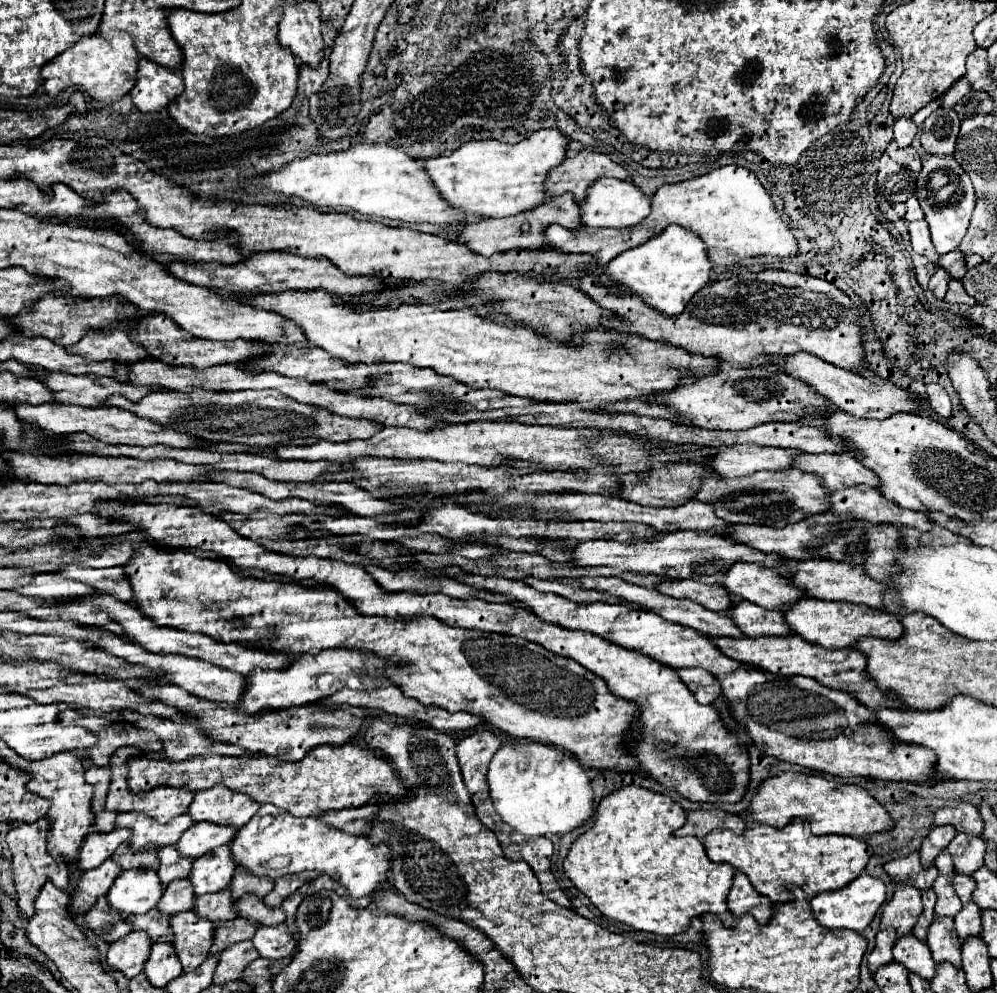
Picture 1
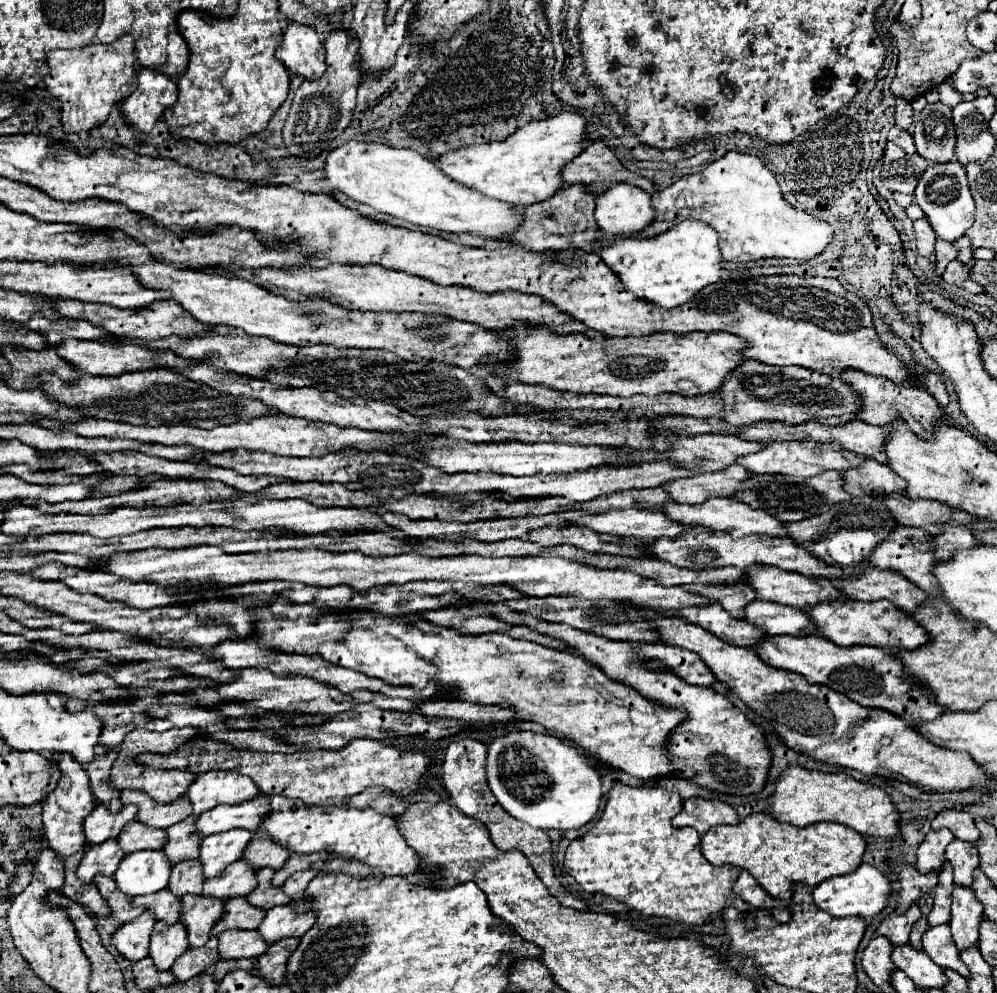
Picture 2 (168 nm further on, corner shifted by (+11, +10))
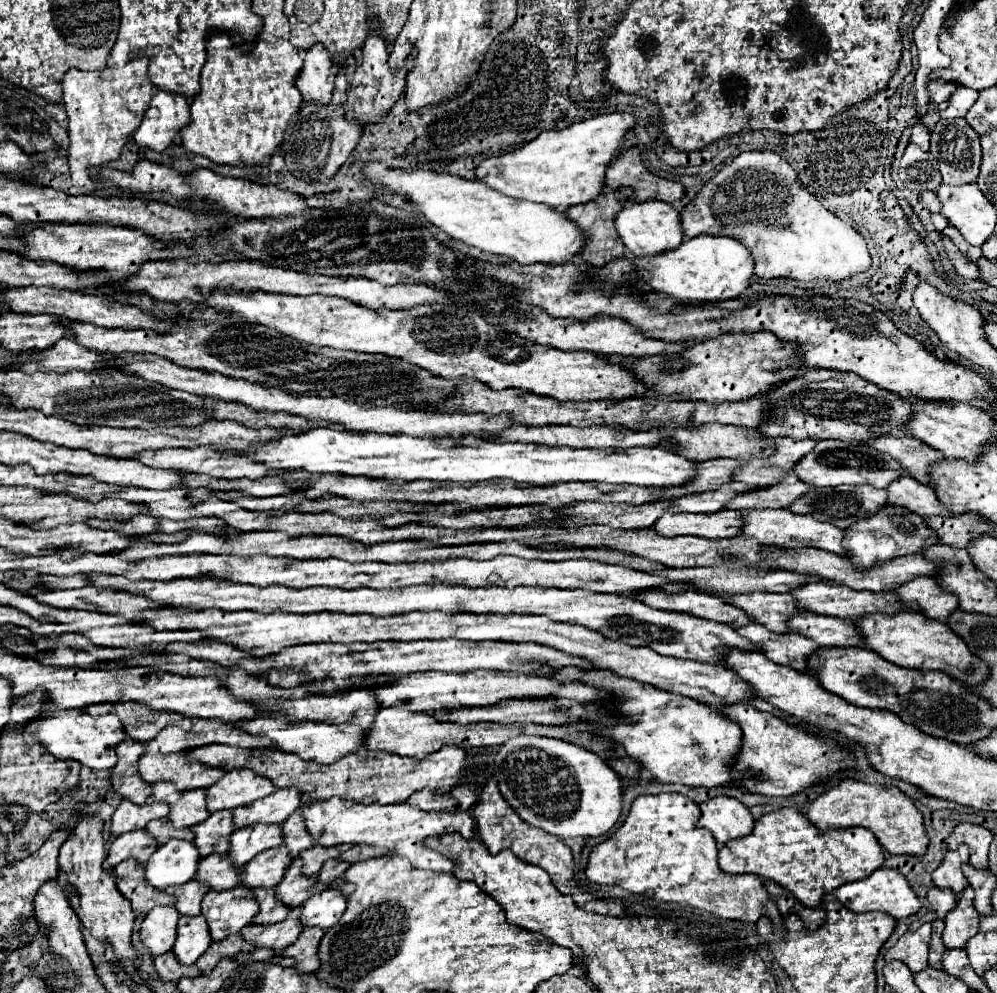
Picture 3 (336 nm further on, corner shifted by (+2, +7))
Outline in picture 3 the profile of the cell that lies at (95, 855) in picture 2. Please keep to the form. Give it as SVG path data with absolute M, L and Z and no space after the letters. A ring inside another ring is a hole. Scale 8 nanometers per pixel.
M146 830L126 832L112 842L104 868L110 870L126 858L136 858L140 864L146 864L156 850L158 850L158 842Z

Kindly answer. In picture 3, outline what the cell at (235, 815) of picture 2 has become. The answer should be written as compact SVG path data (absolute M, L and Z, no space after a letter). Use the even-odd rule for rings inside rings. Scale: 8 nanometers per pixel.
M296 788L276 790L268 798L262 798L260 802L238 806L234 810L234 824L236 828L244 828L254 822L282 824L300 806L300 800L302 800L302 794Z

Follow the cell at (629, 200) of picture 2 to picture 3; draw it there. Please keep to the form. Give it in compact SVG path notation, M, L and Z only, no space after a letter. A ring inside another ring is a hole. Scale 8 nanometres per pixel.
M648 200L642 204L626 204L618 216L616 216L616 230L626 244L628 252L636 256L652 256L652 254L664 254L664 250L672 250L680 246L684 240L684 232L680 228L680 212L676 206L668 202Z

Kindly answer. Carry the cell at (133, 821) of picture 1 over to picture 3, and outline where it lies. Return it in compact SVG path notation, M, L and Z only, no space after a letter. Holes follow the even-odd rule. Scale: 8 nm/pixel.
M156 782L152 784L152 796L154 802L168 802L170 814L168 820L174 824L174 828L190 828L200 822L204 822L210 814L206 808L204 788L200 790L176 790L170 782Z

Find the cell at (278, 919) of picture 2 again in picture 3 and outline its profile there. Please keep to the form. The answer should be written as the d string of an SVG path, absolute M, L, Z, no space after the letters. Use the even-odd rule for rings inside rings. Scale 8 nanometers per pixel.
M324 890L302 904L302 924L306 928L332 928L346 910L346 896L340 890Z

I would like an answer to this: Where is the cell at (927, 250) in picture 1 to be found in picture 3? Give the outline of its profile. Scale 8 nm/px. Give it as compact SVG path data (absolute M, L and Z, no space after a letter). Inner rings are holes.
M942 238L942 244L948 252L948 258L952 260L956 272L964 278L974 278L974 280L980 280L980 272L978 272L978 266L974 262L970 262L960 250L956 250L956 246L948 240L948 238Z

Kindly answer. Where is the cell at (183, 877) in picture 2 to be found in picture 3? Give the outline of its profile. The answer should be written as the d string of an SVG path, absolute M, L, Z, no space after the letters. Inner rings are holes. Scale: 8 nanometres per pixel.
M210 854L202 858L196 880L210 884L210 888L214 890L232 888L240 882L240 870L232 870L232 864L228 862L226 854Z

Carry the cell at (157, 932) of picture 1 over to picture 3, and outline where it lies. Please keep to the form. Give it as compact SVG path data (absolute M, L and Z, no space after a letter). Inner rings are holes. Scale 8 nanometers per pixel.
M190 880L184 886L172 886L166 892L176 896L176 908L182 916L198 916L202 912L200 902L208 890L210 890L208 884L202 884L198 880Z

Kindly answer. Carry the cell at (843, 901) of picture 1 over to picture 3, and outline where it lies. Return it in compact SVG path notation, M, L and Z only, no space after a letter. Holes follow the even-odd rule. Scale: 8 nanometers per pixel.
M880 868L874 874L870 874L864 880L856 880L856 882L848 882L844 886L840 886L840 890L834 892L836 898L852 912L872 912L872 910L880 910L880 912L888 912L894 918L906 918L916 914L922 908L920 898L914 894L914 890L910 888L908 880L904 878L904 874L900 874L898 870L890 870L890 868Z

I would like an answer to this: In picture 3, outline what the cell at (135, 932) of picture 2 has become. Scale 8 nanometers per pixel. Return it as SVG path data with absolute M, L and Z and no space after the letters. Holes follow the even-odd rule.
M160 906L146 914L140 928L140 938L146 944L146 948L152 952L152 956L166 954L172 950L176 942L178 918L180 916L176 914L174 906Z

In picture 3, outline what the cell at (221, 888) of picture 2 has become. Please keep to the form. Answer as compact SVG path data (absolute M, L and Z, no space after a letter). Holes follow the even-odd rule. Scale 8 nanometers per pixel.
M282 846L264 850L242 868L240 884L248 888L274 888L284 876L284 870L292 864L292 860L294 858L288 858L288 850L284 850Z

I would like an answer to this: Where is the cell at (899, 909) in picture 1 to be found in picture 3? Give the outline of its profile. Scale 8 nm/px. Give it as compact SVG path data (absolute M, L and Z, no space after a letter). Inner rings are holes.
M922 924L916 932L906 932L892 950L884 954L886 962L900 960L904 962L914 974L918 970L928 968L928 946L932 936L932 924Z

